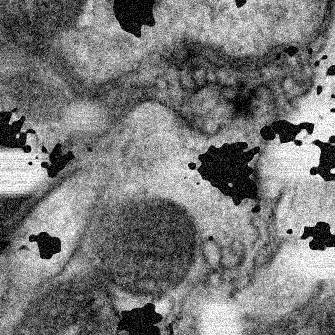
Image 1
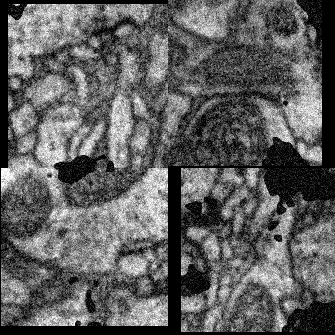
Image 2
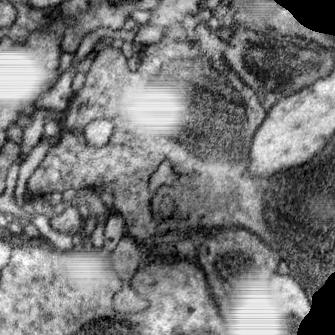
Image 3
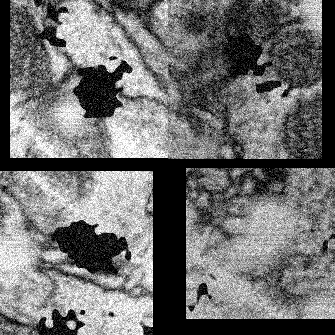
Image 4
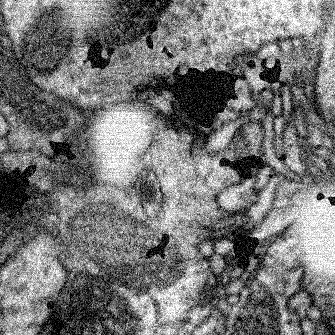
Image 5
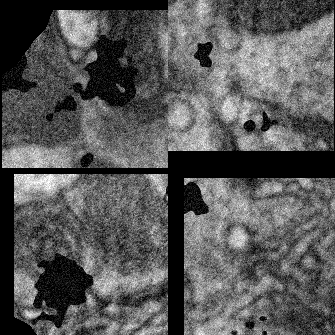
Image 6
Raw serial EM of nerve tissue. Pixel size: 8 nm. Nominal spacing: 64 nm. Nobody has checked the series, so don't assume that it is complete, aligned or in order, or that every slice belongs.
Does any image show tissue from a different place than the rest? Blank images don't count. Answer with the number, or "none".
none

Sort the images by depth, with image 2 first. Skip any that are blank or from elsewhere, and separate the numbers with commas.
2, 5, 6, 3, 1, 4

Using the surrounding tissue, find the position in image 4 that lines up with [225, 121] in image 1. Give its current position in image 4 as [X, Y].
[193, 203]

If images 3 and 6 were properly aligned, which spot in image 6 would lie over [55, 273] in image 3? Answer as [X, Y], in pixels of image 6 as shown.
[297, 89]

